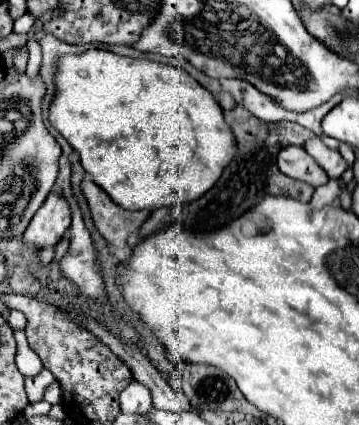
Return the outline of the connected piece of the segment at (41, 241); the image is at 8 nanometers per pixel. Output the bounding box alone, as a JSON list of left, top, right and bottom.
[23,192,71,248]

